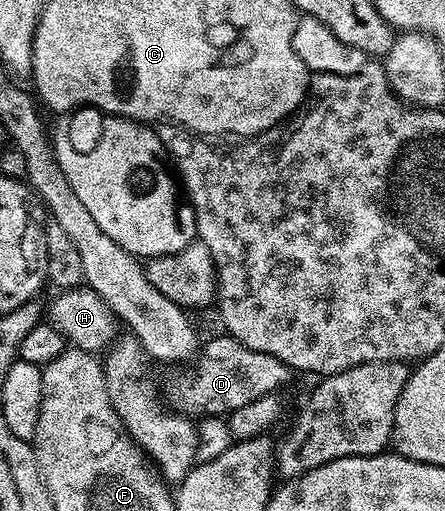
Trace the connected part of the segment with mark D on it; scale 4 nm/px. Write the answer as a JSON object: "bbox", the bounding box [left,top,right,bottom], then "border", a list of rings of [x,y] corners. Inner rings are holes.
{"bbox":[168,336,291,419],"border":[[[220,336],[200,346],[197,373],[181,373],[170,383],[168,404],[176,412],[193,419],[206,415],[228,415],[261,396],[283,390],[288,383],[291,370],[288,365],[275,359],[275,355],[255,351],[234,337]]]}

